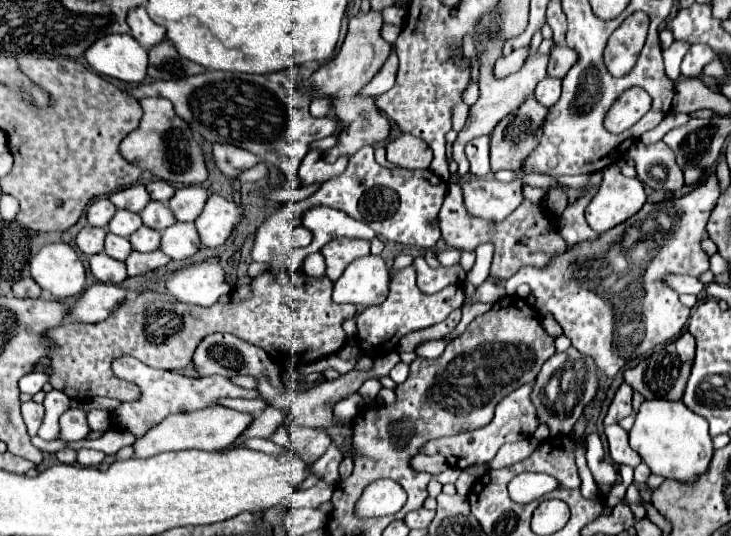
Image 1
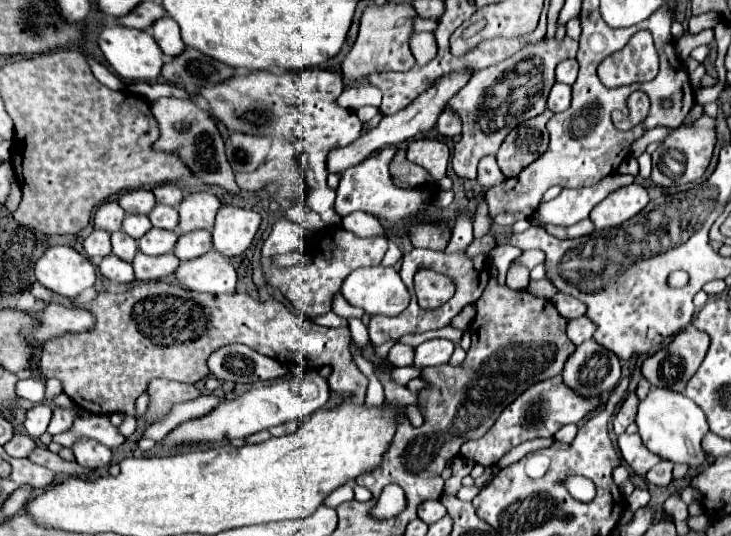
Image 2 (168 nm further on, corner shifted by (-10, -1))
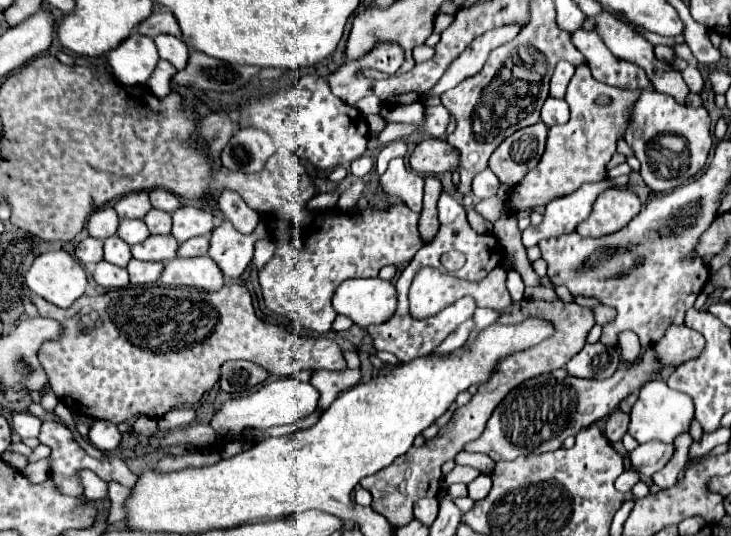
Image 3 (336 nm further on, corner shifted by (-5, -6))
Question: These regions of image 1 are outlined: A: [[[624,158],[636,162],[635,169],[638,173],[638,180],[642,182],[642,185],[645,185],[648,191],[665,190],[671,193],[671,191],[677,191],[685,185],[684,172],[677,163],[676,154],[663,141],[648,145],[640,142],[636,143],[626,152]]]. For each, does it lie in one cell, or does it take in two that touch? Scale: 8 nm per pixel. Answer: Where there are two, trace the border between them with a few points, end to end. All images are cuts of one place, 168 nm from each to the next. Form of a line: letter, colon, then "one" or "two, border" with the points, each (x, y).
A: one

